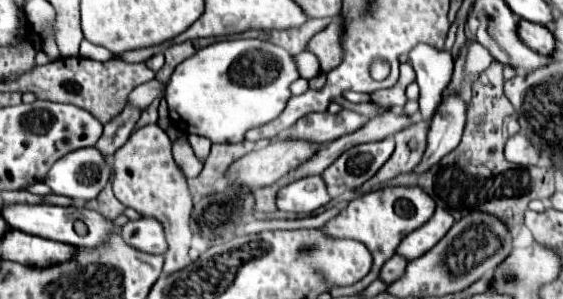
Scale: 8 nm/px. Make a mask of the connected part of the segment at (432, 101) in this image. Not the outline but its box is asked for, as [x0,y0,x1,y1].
[411,44,453,120]

